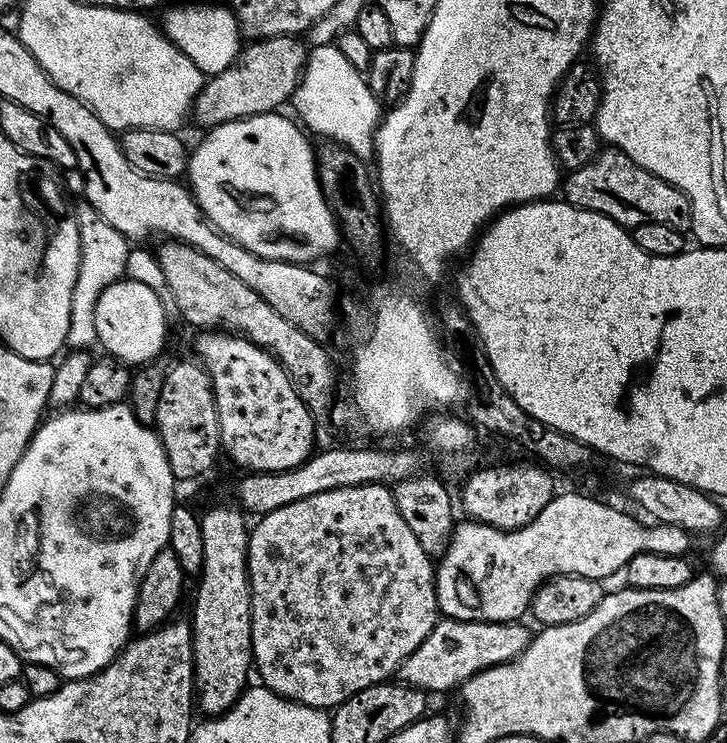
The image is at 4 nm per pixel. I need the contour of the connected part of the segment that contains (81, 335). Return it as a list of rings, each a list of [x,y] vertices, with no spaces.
[[[83,198],[77,200],[74,215],[80,235],[80,262],[76,268],[76,279],[71,285],[72,305],[66,344],[72,350],[88,350],[93,347],[91,344],[97,343],[94,310],[98,306],[98,298],[102,290],[106,290],[106,286],[110,286],[115,280],[124,276],[130,241],[121,232],[114,230],[114,226],[110,226],[110,222],[106,222],[106,218],[102,218],[98,210],[90,206],[88,200]]]

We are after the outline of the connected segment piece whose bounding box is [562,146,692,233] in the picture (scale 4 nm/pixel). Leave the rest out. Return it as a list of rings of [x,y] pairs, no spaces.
[[[611,146],[597,152],[588,164],[563,177],[562,196],[574,207],[602,214],[629,230],[642,226],[642,222],[662,222],[682,233],[692,227],[692,207],[686,194]]]

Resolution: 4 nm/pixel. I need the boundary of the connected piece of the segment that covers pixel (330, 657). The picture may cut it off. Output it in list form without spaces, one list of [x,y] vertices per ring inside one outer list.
[[[360,484],[325,490],[322,493],[302,498],[301,501],[290,502],[289,505],[270,510],[269,513],[261,515],[255,522],[257,524],[253,523],[248,533],[248,581],[252,587],[252,659],[255,671],[257,673],[260,671],[260,676],[264,679],[261,680],[263,687],[278,693],[282,698],[294,701],[296,704],[305,704],[321,710],[334,710],[342,702],[346,702],[346,698],[358,694],[358,690],[366,690],[375,684],[391,681],[399,673],[400,666],[406,662],[406,658],[410,658],[410,654],[414,654],[414,650],[418,650],[418,646],[422,646],[422,642],[426,642],[430,630],[434,630],[440,612],[440,606],[436,601],[436,570],[433,557],[428,556],[426,550],[422,550],[418,538],[414,538],[414,530],[410,530],[410,526],[406,526],[406,518],[402,518],[402,514],[398,510],[393,489],[382,484]]]

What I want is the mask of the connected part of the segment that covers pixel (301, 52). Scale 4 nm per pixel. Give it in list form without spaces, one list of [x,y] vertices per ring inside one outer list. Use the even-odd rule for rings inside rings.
[[[271,36],[249,44],[252,44],[249,48],[248,45],[241,47],[236,60],[230,62],[226,70],[211,73],[205,79],[190,113],[191,119],[201,124],[201,129],[283,109],[283,104],[287,105],[296,93],[308,60],[305,41],[296,36]]]

